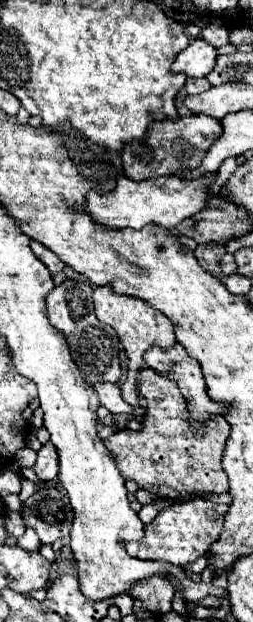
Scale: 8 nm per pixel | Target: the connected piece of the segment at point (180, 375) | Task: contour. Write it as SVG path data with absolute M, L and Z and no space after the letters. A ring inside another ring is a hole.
M179 343L175 347L171 347L171 349L151 347L145 353L145 363L147 363L149 369L157 371L159 375L169 375L177 383L179 391L187 399L189 425L193 427L193 431L197 431L197 435L203 435L205 433L205 421L209 421L211 417L217 417L217 415L225 415L225 403L211 401L209 395L207 395L207 391L205 391L205 379L203 379L203 373L201 373L201 365L191 355L187 355L187 351Z

